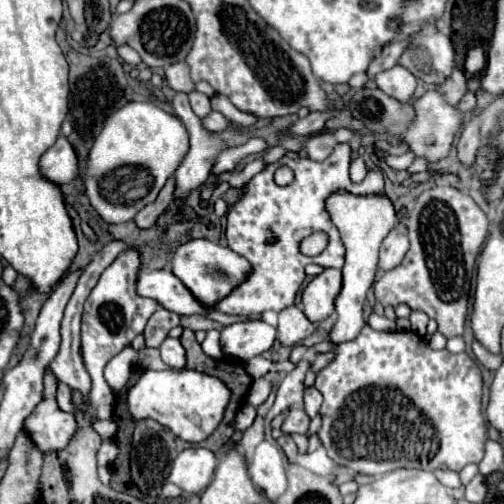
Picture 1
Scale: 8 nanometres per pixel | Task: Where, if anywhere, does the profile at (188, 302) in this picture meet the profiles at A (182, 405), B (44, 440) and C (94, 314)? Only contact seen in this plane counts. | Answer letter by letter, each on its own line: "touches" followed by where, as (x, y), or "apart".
A: apart
B: apart
C: touches (139, 294)

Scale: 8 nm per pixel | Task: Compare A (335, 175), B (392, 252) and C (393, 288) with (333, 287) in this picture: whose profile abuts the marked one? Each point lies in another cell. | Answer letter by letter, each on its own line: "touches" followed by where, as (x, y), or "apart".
A: touches (333, 267)
B: apart
C: apart

